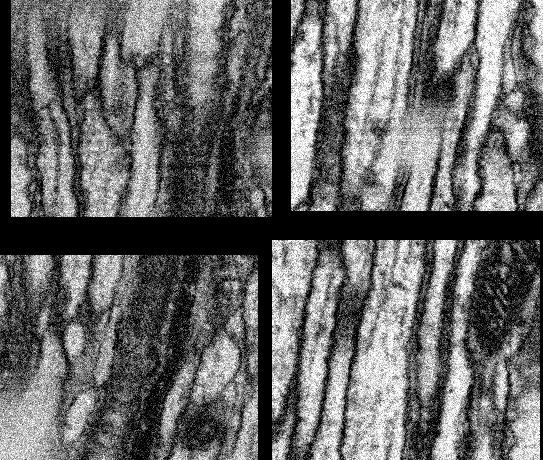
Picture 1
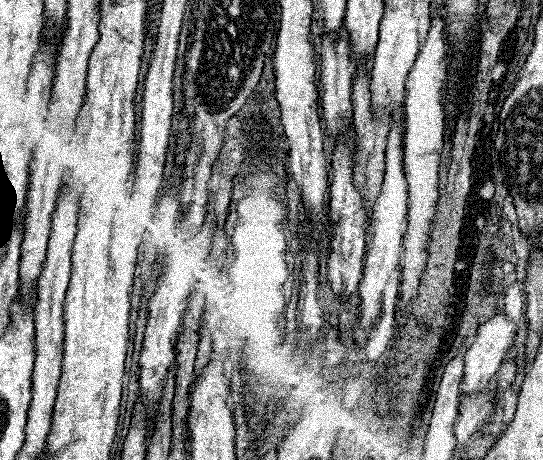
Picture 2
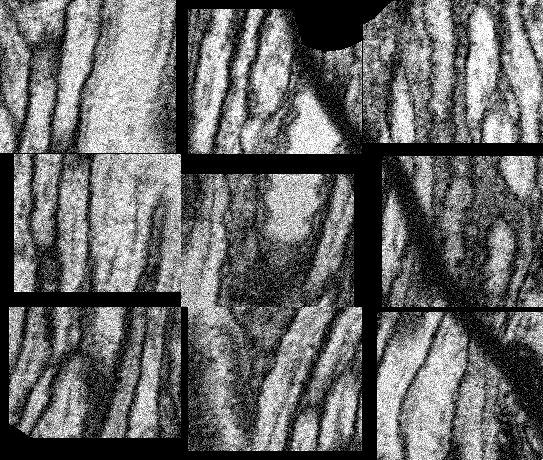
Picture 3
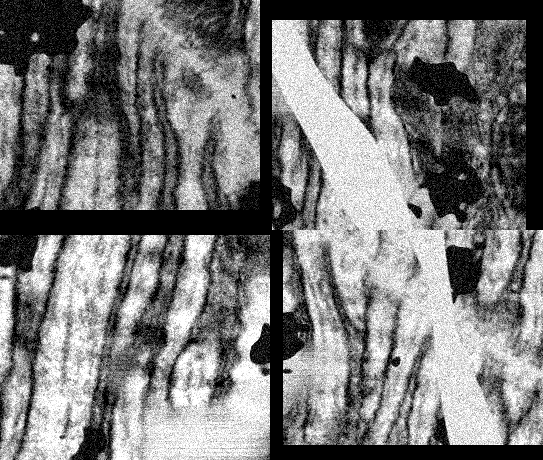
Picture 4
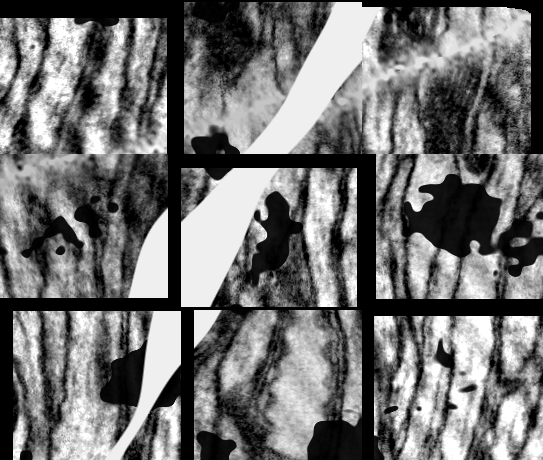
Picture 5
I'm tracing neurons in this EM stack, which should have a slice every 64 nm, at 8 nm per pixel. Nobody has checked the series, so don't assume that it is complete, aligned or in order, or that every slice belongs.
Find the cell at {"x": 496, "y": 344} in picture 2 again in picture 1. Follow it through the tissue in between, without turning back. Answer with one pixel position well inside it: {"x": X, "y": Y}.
{"x": 220, "y": 362}

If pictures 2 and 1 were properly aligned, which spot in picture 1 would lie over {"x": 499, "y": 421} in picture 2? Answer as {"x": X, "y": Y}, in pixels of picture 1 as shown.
{"x": 221, "y": 451}

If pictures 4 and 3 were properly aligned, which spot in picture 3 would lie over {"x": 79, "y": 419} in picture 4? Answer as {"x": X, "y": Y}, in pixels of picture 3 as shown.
{"x": 156, "y": 25}

